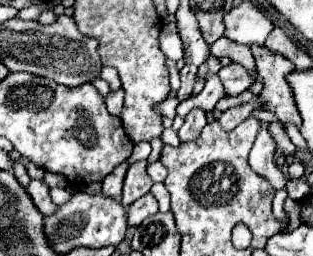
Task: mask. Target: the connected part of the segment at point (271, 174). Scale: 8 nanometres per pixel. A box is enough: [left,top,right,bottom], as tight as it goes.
[249,123,287,191]

